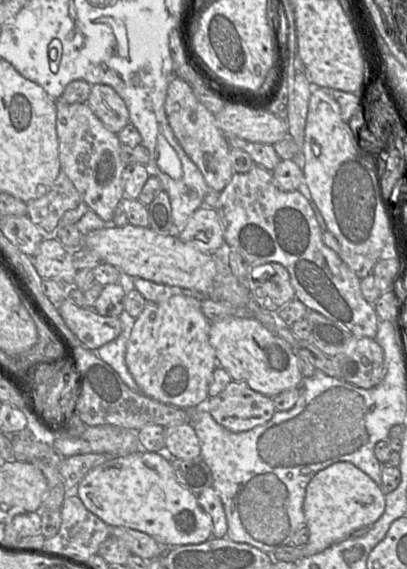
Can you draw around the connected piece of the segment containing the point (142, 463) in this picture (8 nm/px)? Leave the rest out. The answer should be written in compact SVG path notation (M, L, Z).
M140 450L108 460L87 473L76 494L109 526L144 532L164 547L201 544L212 538L211 517L198 505L197 496L177 482L166 453Z

